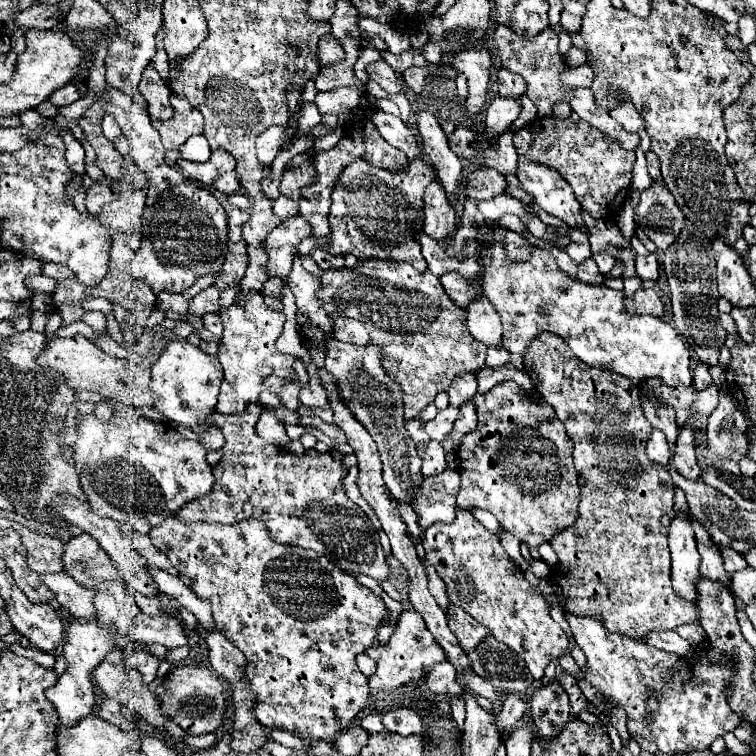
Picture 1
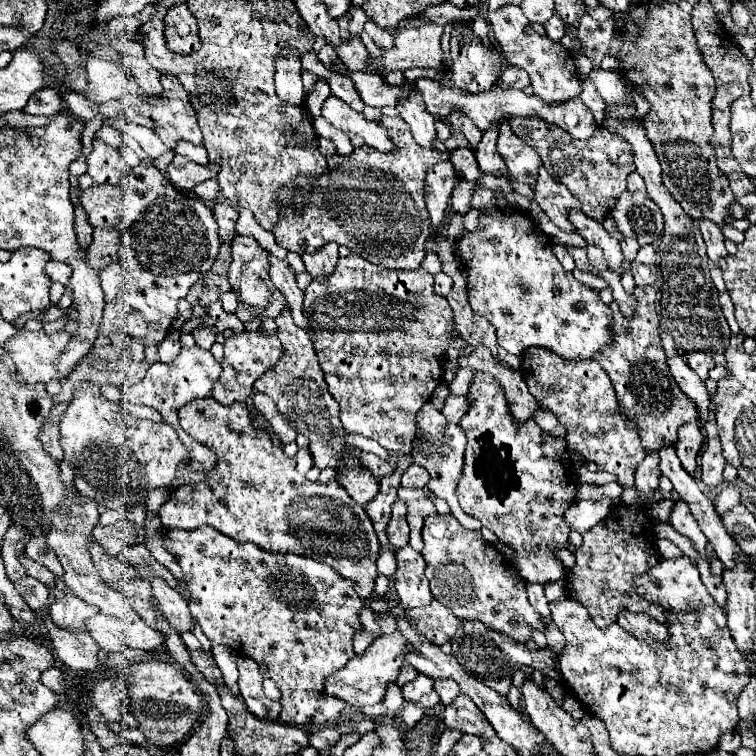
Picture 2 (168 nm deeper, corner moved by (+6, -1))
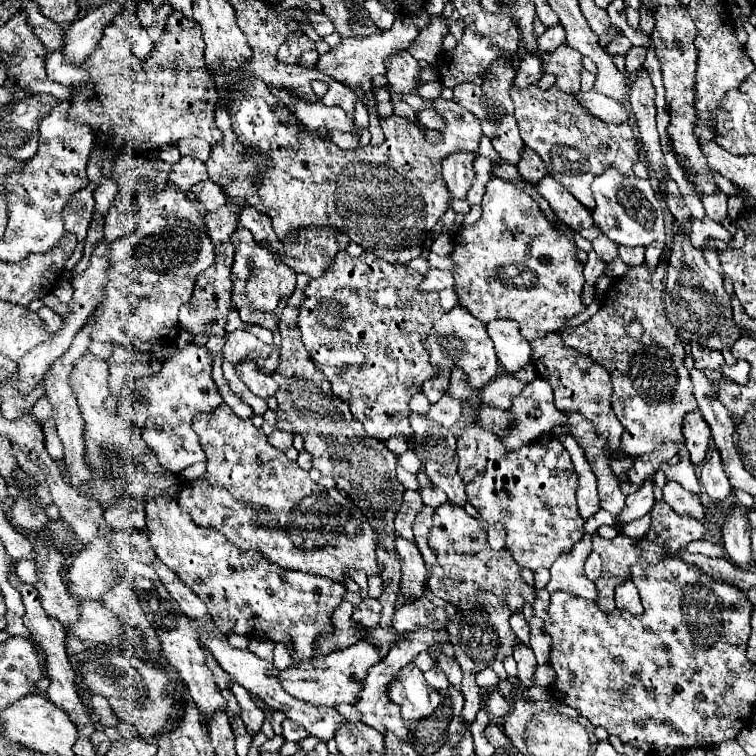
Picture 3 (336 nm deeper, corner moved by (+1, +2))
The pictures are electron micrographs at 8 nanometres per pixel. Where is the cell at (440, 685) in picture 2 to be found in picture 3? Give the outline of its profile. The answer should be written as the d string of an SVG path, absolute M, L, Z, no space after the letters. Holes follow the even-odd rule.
M431 669L431 671L427 671L427 673L425 673L425 679L427 679L427 683L429 683L433 689L437 689L437 691L445 691L445 689L449 687L449 681L447 681L447 677L445 677L445 673L443 673L441 669Z

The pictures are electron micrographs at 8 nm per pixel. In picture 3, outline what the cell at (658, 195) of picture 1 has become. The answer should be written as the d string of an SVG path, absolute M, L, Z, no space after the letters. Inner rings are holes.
M607 169L593 181L591 189L597 203L597 207L591 211L593 219L611 241L629 247L647 247L653 241L665 241L663 205L649 179L639 179L635 175L623 177L621 173L615 173L615 169Z

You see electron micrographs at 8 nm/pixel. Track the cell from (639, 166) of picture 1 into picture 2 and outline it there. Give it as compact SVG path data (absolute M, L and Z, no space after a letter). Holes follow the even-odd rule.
M581 76L581 99L592 110L598 127L602 127L603 110L606 107L604 100L598 94L595 85L588 76Z

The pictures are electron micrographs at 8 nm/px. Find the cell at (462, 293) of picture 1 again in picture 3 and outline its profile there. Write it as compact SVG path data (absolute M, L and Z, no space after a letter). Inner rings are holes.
M431 269L425 275L425 281L421 283L421 289L423 291L441 291L441 289L447 289L447 287L453 287L453 285L455 285L455 281L453 281L453 273L451 271Z

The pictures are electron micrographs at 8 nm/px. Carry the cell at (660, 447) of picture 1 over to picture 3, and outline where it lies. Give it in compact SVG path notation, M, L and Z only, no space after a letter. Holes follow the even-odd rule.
M645 479L635 493L627 495L625 509L623 509L623 513L619 515L619 523L621 523L621 525L623 525L623 523L629 523L629 521L633 521L633 519L639 519L639 517L643 517L645 513L651 511L651 507L655 505L653 489L655 489L653 479Z

